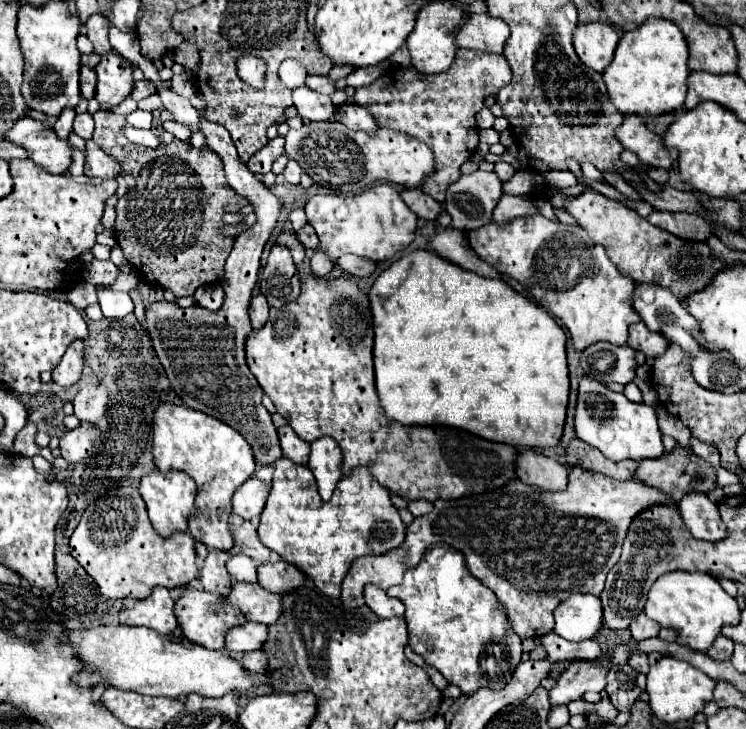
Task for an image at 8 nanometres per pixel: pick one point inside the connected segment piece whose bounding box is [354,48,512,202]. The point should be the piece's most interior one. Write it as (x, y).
(440, 109)

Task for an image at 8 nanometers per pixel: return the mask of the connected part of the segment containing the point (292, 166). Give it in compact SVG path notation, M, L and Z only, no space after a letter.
M290 160L290 162L286 164L286 170L284 170L284 178L286 178L286 182L290 182L290 184L298 184L298 182L300 182L300 174L302 174L302 168L300 168L294 160Z

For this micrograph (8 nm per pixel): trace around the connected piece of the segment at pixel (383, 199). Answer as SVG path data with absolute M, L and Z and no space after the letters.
M378 184L350 198L312 196L304 210L320 238L320 250L332 260L338 260L342 254L356 254L376 262L390 260L414 240L418 228L418 216L404 204L400 188L392 184Z

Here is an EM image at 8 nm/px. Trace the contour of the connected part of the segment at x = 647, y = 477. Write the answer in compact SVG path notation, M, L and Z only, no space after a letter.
M676 444L676 448L656 460L642 460L638 470L636 470L636 480L654 486L670 496L674 496L676 502L682 500L684 494L688 492L700 492L700 494L708 494L712 488L716 488L716 470L710 462L702 460L700 456L696 456L690 448L684 448L680 444Z

